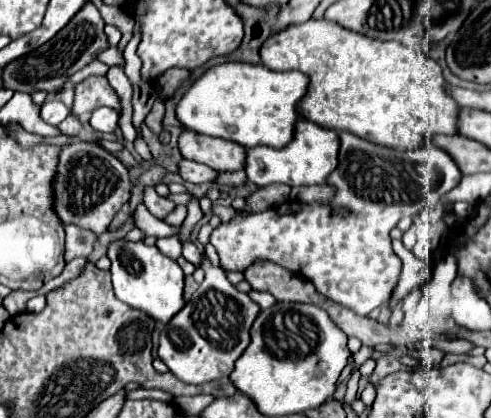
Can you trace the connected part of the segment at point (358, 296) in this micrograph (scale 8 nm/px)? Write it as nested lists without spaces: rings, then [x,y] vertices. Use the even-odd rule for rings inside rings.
[[[341,133],[339,165],[327,179],[337,189],[333,203],[285,201],[277,209],[261,213],[237,211],[233,219],[219,223],[211,233],[211,245],[221,257],[221,267],[245,271],[257,259],[275,261],[293,273],[301,273],[319,293],[359,315],[389,303],[401,275],[401,259],[391,249],[389,231],[401,217],[413,215],[413,203],[415,209],[433,207],[461,181],[461,171],[453,165],[451,155],[443,151],[431,155],[431,149],[435,151],[433,145],[411,153],[383,149],[351,133]],[[335,205],[349,207],[353,213],[343,219],[331,213]]]

